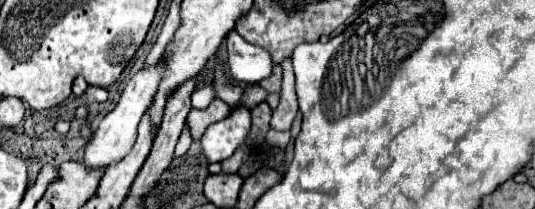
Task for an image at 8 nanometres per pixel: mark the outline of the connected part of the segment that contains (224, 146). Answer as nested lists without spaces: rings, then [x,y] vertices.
[[[236,107],[226,119],[212,123],[200,139],[202,155],[208,161],[228,159],[240,145],[246,143],[252,127],[250,107]]]

